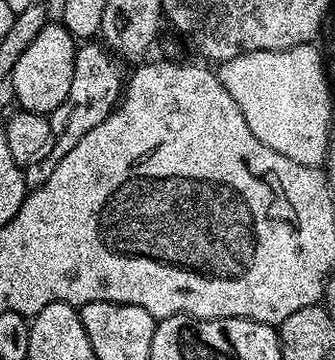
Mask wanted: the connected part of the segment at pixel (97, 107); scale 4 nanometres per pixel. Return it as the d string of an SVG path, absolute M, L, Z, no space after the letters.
M84 42L76 49L74 58L74 79L70 81L70 94L66 94L66 102L58 106L50 114L52 121L52 141L46 146L46 151L38 158L38 162L23 165L25 189L40 188L54 174L54 166L98 126L98 122L106 122L111 112L115 112L116 105L126 87L126 72L123 72L121 61L113 56L103 43Z

